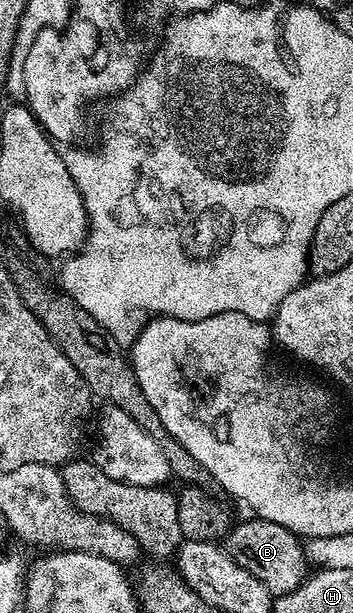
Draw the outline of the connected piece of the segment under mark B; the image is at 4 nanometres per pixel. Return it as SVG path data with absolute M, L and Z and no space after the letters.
M248 517L248 522L236 521L225 539L225 550L233 561L247 569L268 589L278 596L293 592L309 576L309 559L298 534L281 528L264 518Z

